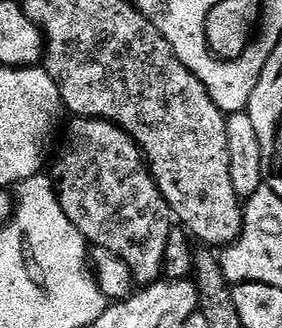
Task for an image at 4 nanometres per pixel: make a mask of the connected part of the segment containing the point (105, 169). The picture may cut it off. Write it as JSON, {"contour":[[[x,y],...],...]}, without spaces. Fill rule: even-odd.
{"contour":[[[78,116],[69,119],[68,129],[63,129],[64,145],[60,148],[60,157],[56,165],[50,168],[53,184],[56,186],[56,197],[60,200],[62,210],[66,210],[66,218],[74,222],[92,248],[101,248],[126,262],[130,274],[137,285],[155,284],[161,279],[166,254],[166,238],[170,238],[170,230],[174,226],[174,217],[166,198],[158,190],[140,151],[132,140],[116,124],[108,120],[95,120],[89,116]]]}

